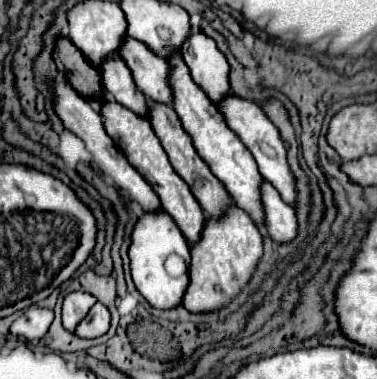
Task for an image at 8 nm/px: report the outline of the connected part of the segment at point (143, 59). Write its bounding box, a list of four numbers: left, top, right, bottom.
[121,38,173,106]

